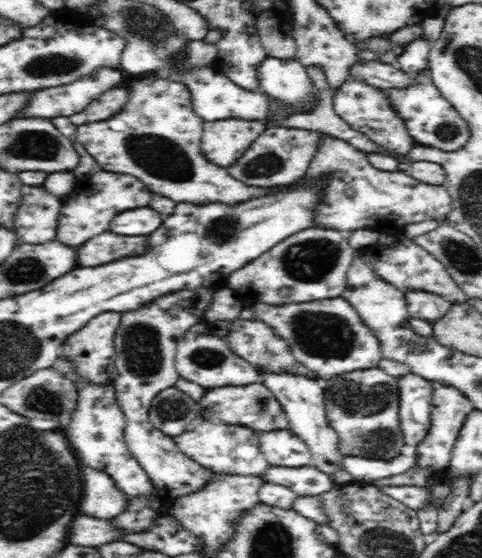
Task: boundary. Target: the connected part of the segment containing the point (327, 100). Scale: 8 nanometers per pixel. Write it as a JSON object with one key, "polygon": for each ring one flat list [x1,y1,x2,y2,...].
{"polygon":[[307,66,307,73,313,80,318,90,318,105,311,113,303,112,292,116,288,116,283,123,275,123,275,121,264,121,266,127,282,126,286,129,305,129,309,131,317,131,327,136,332,136,351,144,353,148,369,153,379,153,385,156,396,157,387,149,375,144,367,135,355,131,349,126,342,117,337,115,334,110,333,88,329,86,323,68,319,66]]}

